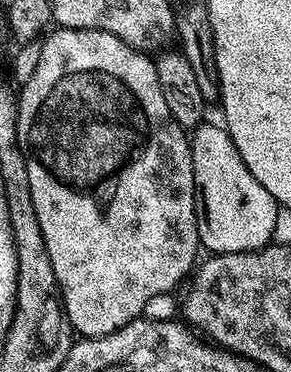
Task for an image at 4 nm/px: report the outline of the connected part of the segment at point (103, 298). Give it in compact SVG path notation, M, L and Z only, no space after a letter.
M59 27L55 29L48 39L42 40L41 59L37 61L37 67L33 69L33 75L22 83L19 97L19 145L27 153L27 168L29 169L29 189L33 193L33 205L37 209L37 219L41 221L41 233L45 237L45 249L49 249L49 261L53 261L53 273L57 277L59 293L63 296L63 309L67 312L67 319L72 328L80 336L90 337L92 335L108 335L117 329L121 329L127 323L133 322L144 314L143 311L158 295L174 289L175 285L186 275L191 266L194 268L195 254L201 251L199 234L197 233L197 217L195 216L195 182L193 181L193 161L191 160L191 145L188 132L169 113L169 105L165 101L165 93L161 93L161 81L157 81L157 69L154 58L146 50L131 47L124 39L109 31L98 31L97 29L79 29L77 27Z

